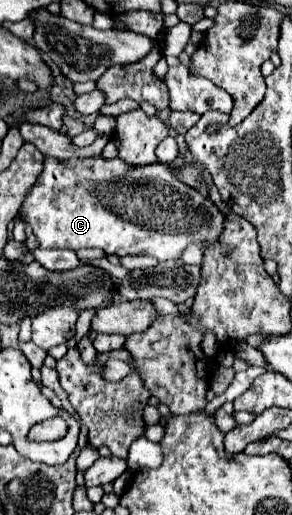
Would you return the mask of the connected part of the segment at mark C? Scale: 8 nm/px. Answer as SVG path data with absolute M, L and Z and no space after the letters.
M45 158L43 174L31 192L27 194L21 214L27 224L31 224L33 234L39 240L39 248L99 248L105 254L139 254L147 252L157 260L179 258L187 244L203 242L203 246L215 244L223 230L225 216L211 202L211 198L187 188L177 180L177 172L167 164L151 166L127 166L123 160L103 160L99 158L71 158L69 162L59 162L55 158Z

